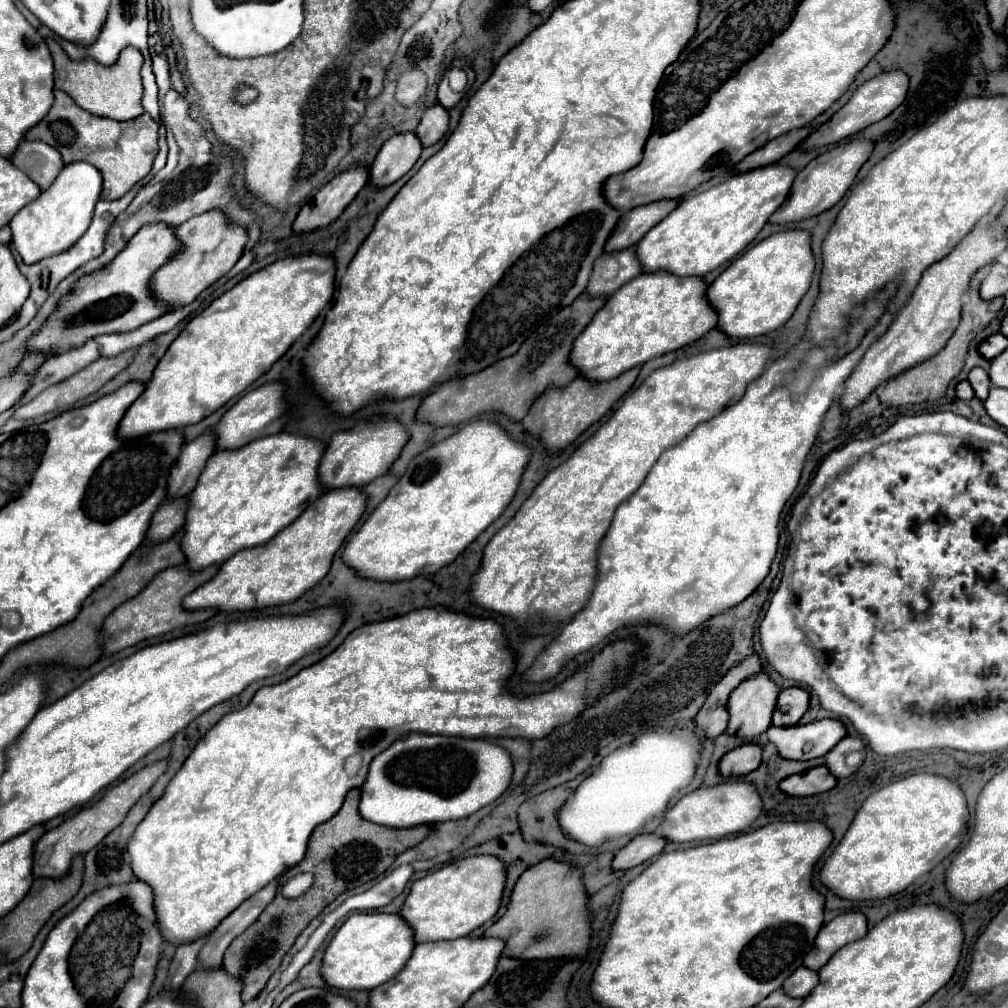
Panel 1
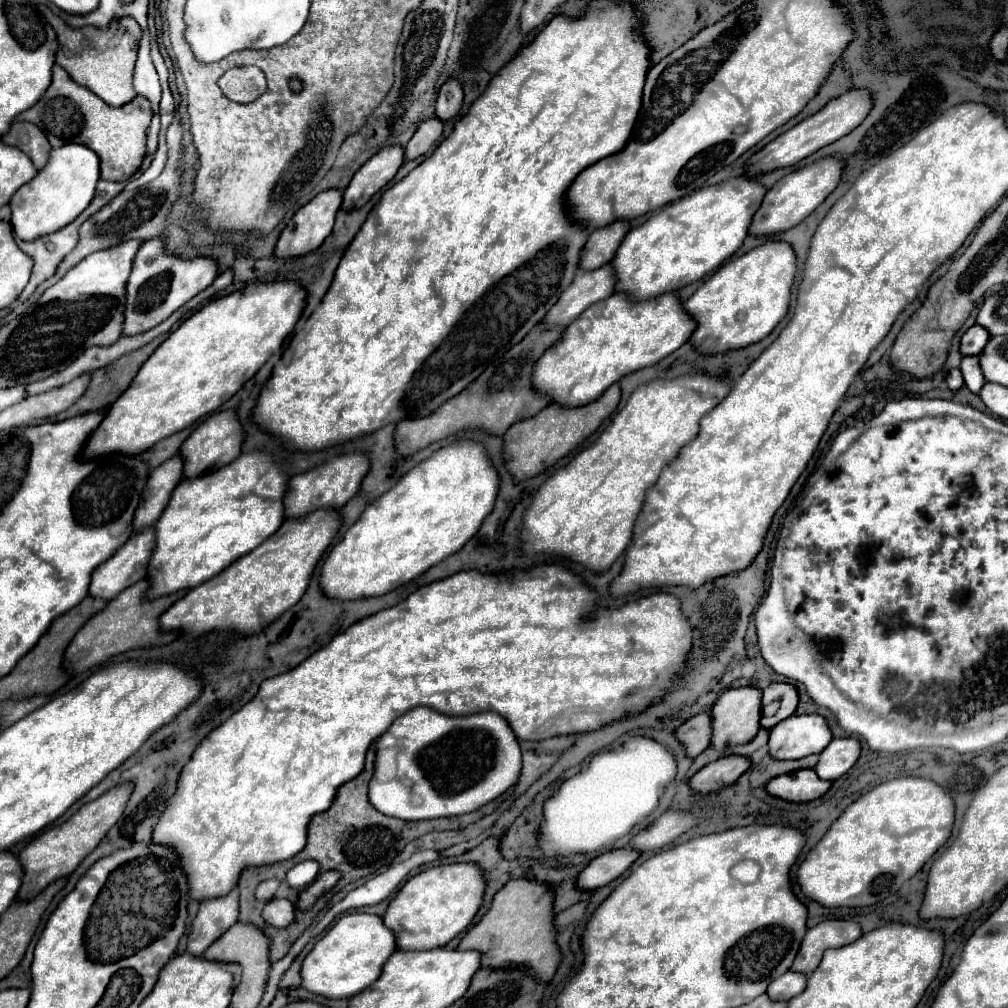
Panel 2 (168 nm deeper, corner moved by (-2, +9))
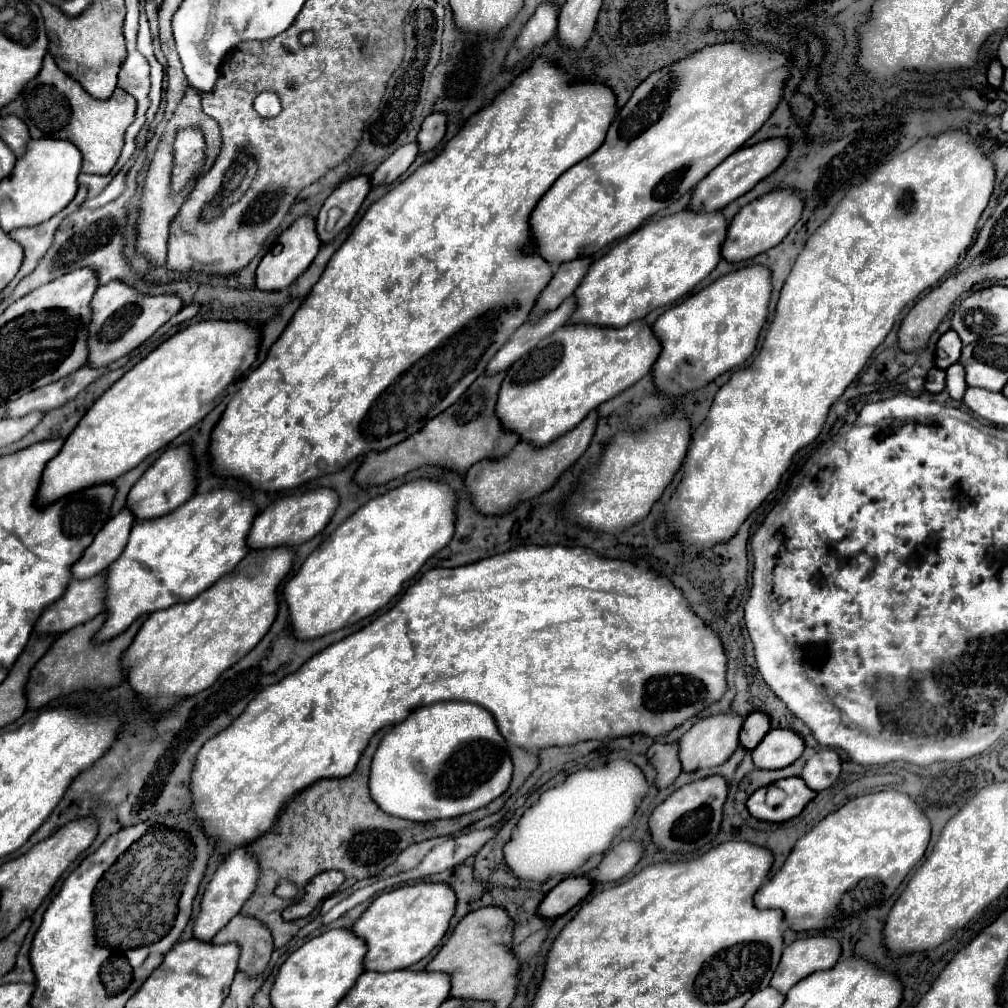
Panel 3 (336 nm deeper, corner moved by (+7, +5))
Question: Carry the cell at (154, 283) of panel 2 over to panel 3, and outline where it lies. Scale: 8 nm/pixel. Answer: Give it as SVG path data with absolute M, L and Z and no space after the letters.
M113 280L97 288L91 306L95 310L95 318L91 324L91 356L87 358L87 362L91 366L105 366L107 362L129 354L141 342L145 342L157 328L161 328L171 316L175 316L183 308L183 300L177 294L141 294L133 286L121 280Z

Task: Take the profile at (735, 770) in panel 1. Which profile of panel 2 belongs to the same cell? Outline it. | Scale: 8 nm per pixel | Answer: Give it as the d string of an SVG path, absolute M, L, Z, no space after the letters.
M726 756L716 762L710 762L700 772L696 772L688 786L702 796L708 796L710 792L720 792L722 788L734 784L746 770L750 768L750 760L742 756Z

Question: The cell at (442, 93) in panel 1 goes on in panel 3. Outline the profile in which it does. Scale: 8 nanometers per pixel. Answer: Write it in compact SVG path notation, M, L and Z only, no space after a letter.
M433 112L433 114L429 114L423 120L421 132L417 136L421 152L427 152L427 150L435 148L441 142L441 138L445 136L445 128L447 128L447 116L445 116L445 112Z

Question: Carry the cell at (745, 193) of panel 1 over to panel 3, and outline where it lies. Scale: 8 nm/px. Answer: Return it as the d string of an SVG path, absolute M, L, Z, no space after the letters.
M687 208L687 210L681 210L673 216L643 224L633 234L613 242L611 248L603 256L597 256L593 260L587 276L583 278L579 288L575 290L577 310L571 316L569 324L585 322L585 324L603 324L603 326L621 328L623 324L645 318L655 308L667 306L667 304L683 298L705 276L709 276L709 272L721 260L721 246L727 238L727 230L729 230L729 224L727 224L721 210L703 214L703 212L695 212L695 210Z

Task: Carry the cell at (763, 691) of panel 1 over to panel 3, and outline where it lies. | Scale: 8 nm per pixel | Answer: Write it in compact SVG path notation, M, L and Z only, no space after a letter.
M719 712L701 718L683 734L679 740L679 754L681 754L681 764L685 772L693 772L697 768L713 768L723 764L725 760L731 758L731 754L739 748L739 732L743 726L743 716L735 712Z

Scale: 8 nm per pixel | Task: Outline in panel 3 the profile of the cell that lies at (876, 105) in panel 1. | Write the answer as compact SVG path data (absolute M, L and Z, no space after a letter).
M769 138L769 140L763 140L749 148L737 150L735 154L725 158L715 170L711 170L711 174L707 174L707 178L703 178L697 184L689 208L697 210L697 212L713 212L713 210L725 208L729 202L743 196L745 192L749 192L759 180L773 174L781 166L781 162L789 156L789 150L791 150L789 138Z

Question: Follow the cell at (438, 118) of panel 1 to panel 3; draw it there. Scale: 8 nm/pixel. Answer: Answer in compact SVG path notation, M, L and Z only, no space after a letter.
M417 142L403 144L399 150L395 150L395 154L391 154L391 156L373 172L373 176L371 176L373 186L395 182L395 180L413 164L413 160L417 158L417 154L419 154L419 144L417 144Z

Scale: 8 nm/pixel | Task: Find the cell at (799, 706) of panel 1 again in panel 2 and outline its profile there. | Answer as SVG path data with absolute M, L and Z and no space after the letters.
M770 684L762 696L762 718L760 726L770 730L778 722L794 714L798 706L796 688L790 684Z

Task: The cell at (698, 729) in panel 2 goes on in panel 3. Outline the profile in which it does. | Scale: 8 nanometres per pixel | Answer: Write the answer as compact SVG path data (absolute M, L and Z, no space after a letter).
M655 742L647 750L647 756L649 756L649 760L653 762L653 766L657 770L657 778L655 778L657 788L669 786L681 774L679 744L661 744L661 742Z

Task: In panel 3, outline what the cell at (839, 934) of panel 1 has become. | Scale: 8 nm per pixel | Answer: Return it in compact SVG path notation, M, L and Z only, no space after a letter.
M807 936L791 942L783 950L779 968L771 978L771 986L779 992L789 992L801 978L835 966L841 956L841 942L831 936Z

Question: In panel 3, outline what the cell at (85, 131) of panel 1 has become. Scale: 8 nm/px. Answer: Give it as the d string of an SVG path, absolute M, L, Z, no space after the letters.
M47 54L41 72L31 80L31 84L27 84L27 90L23 90L23 94L15 102L1 110L1 116L13 114L21 118L29 126L33 140L69 140L83 154L83 172L105 176L113 170L121 156L125 132L135 120L135 110L135 98L121 88L117 88L107 100L95 100L81 88L79 82L59 70L53 56Z

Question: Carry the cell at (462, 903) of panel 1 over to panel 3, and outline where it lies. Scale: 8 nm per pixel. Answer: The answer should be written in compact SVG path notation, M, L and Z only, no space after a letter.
M417 882L377 896L353 926L353 932L363 936L369 946L365 970L401 970L425 958L443 940L455 908L457 894L445 882Z

